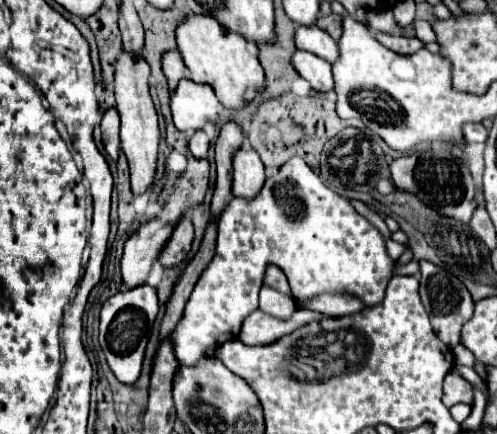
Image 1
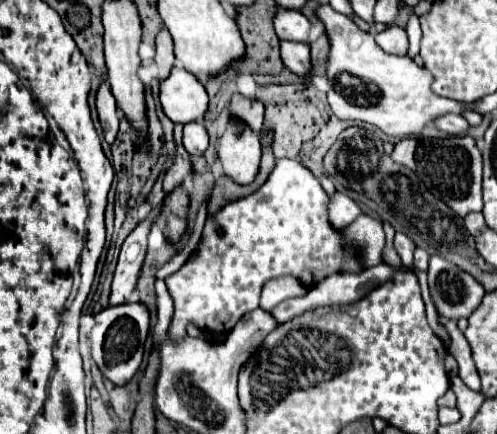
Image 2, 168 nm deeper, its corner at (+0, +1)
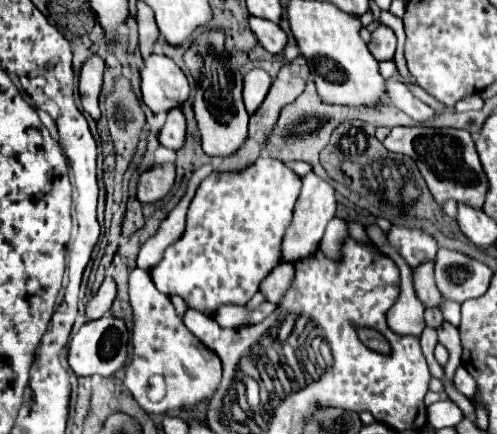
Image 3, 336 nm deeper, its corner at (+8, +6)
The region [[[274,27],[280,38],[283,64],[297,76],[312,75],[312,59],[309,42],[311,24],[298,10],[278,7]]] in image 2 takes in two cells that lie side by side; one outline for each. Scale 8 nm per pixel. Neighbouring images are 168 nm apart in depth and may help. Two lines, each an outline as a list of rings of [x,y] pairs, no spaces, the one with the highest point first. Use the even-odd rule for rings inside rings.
[[[278,7],[274,27],[280,41],[301,42],[303,44],[309,42],[311,24],[306,16],[303,16],[298,10],[286,10]]]
[[[280,41],[280,53],[285,67],[295,75],[312,75],[313,66],[309,43]]]

